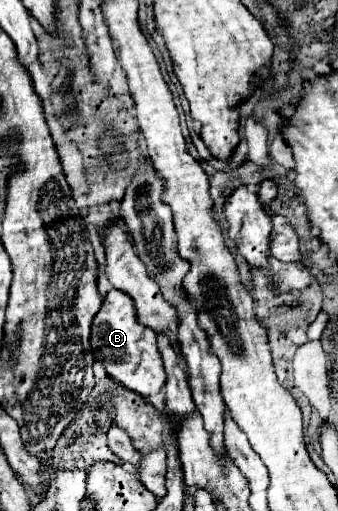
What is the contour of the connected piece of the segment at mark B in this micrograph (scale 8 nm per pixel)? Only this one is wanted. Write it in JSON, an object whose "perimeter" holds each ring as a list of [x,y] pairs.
{"perimeter":[[[112,289],[106,295],[102,309],[92,321],[90,345],[94,349],[94,357],[104,363],[106,373],[118,383],[122,383],[126,389],[142,393],[142,397],[150,397],[166,385],[166,371],[162,355],[158,351],[156,333],[134,319],[134,303],[130,301],[130,297],[126,297],[126,293],[122,295],[116,289]]]}

